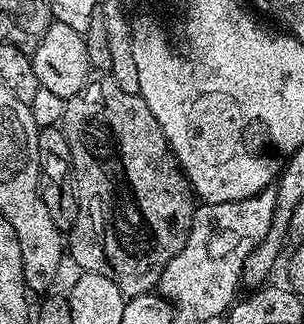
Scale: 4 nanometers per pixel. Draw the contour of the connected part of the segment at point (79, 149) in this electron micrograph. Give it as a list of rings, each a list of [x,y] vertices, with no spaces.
[[[97,76],[89,81],[86,86],[79,88],[79,92],[75,92],[75,96],[68,98],[60,127],[65,131],[65,139],[71,152],[71,164],[73,165],[71,177],[75,183],[77,203],[79,204],[75,224],[67,234],[68,257],[73,257],[74,264],[79,268],[78,271],[107,276],[107,280],[111,280],[111,284],[115,284],[115,288],[119,288],[119,292],[125,295],[126,299],[150,293],[160,283],[163,268],[167,268],[167,264],[171,264],[171,260],[175,260],[175,256],[187,244],[189,233],[193,227],[193,212],[195,209],[193,187],[189,185],[188,178],[177,163],[177,157],[174,156],[173,150],[169,147],[169,141],[159,124],[159,120],[155,120],[155,116],[151,116],[151,108],[147,108],[147,104],[140,94],[123,92],[123,88],[119,88],[119,84],[115,84],[112,78]]]

